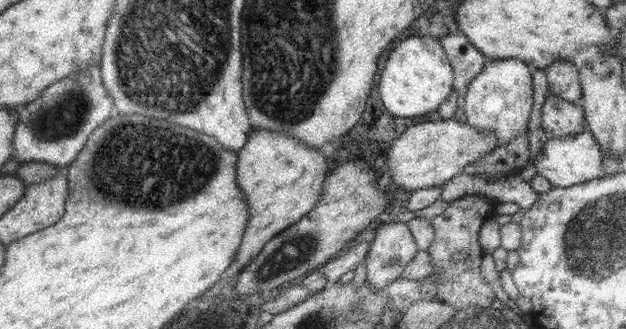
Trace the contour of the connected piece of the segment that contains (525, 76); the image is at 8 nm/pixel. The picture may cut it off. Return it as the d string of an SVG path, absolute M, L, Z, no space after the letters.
M489 59L463 92L466 122L487 135L494 135L497 147L504 147L518 136L526 136L528 114L532 108L531 72L518 59Z

